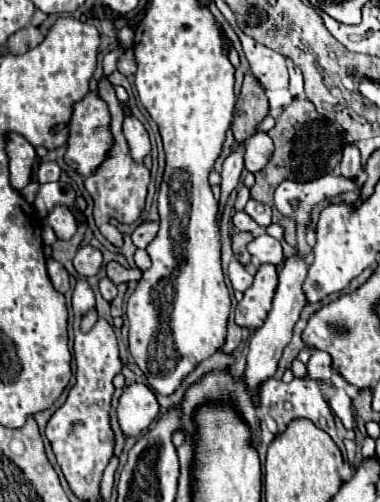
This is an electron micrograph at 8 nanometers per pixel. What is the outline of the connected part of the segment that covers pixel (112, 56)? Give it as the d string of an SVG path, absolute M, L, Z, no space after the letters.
M117 48L117 50L111 50L105 58L103 58L103 74L109 76L113 70L115 70L115 64L117 64L117 58L121 56L123 48Z

